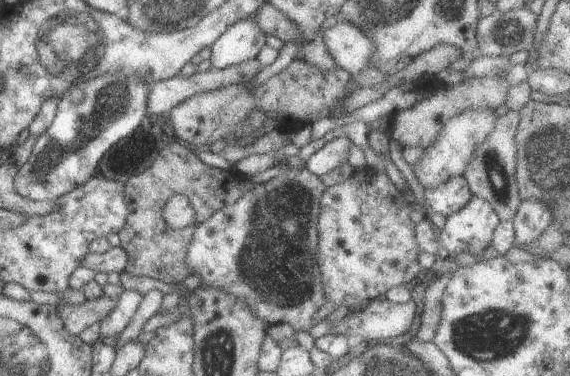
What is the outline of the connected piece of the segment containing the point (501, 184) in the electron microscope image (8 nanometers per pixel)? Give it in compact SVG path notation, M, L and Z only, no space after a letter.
M508 110L494 123L494 129L478 143L466 163L463 178L466 179L472 196L487 201L498 215L499 221L512 221L521 202L515 179L516 148L514 137L519 122L519 111Z

